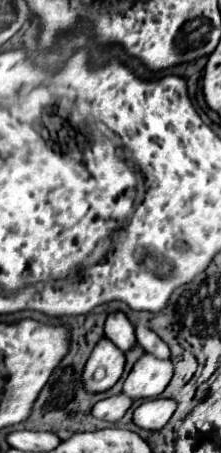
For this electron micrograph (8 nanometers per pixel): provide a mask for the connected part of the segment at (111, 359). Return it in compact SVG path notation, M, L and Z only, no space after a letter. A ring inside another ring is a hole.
M101 338L95 346L95 350L91 352L85 372L83 372L83 380L87 384L87 388L91 388L91 392L105 392L109 390L123 374L123 364L125 364L125 356L123 352L109 340L109 338ZM97 368L105 370L105 378L103 380L95 380L93 374Z

